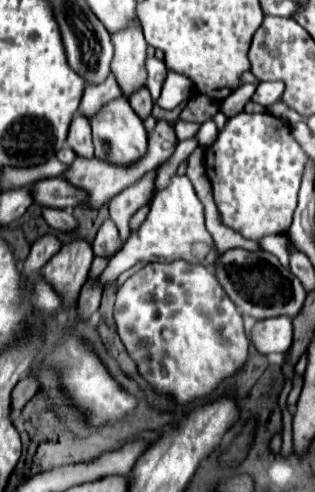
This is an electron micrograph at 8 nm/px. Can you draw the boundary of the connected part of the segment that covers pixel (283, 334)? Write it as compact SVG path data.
M288 316L258 320L250 332L250 340L260 354L284 354L292 344L292 320Z

